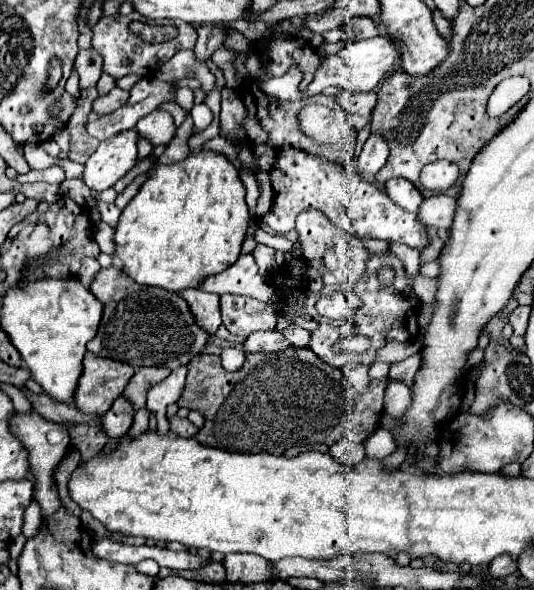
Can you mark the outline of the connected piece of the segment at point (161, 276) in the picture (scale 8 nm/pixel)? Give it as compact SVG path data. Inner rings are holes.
M199 151L189 153L181 163L161 165L151 171L151 177L141 185L139 193L123 209L115 227L115 257L121 259L121 271L139 285L163 287L173 293L197 289L207 277L223 273L239 255L249 229L249 213L245 203L245 187L239 181L237 169L219 153Z

